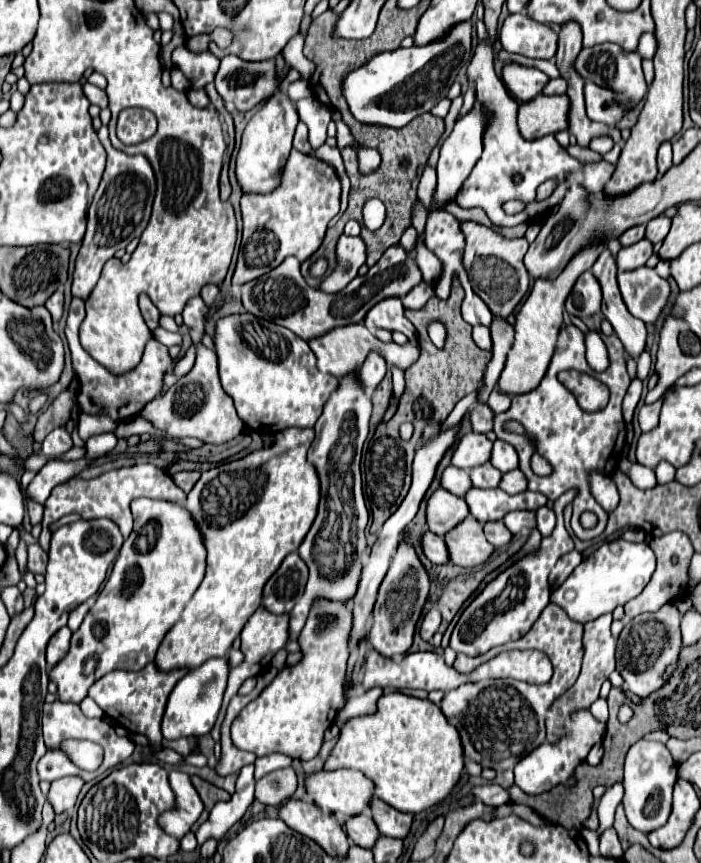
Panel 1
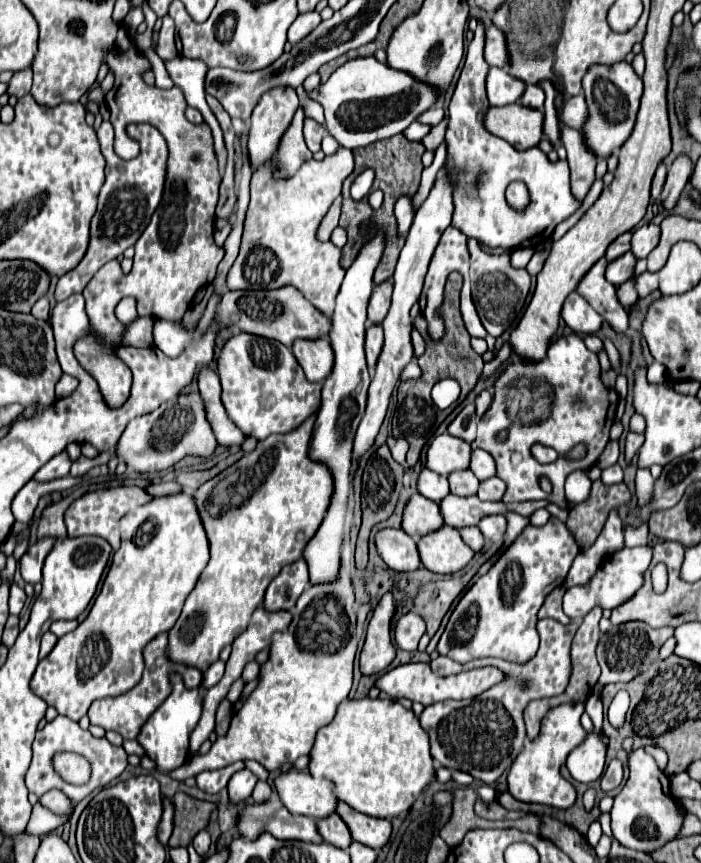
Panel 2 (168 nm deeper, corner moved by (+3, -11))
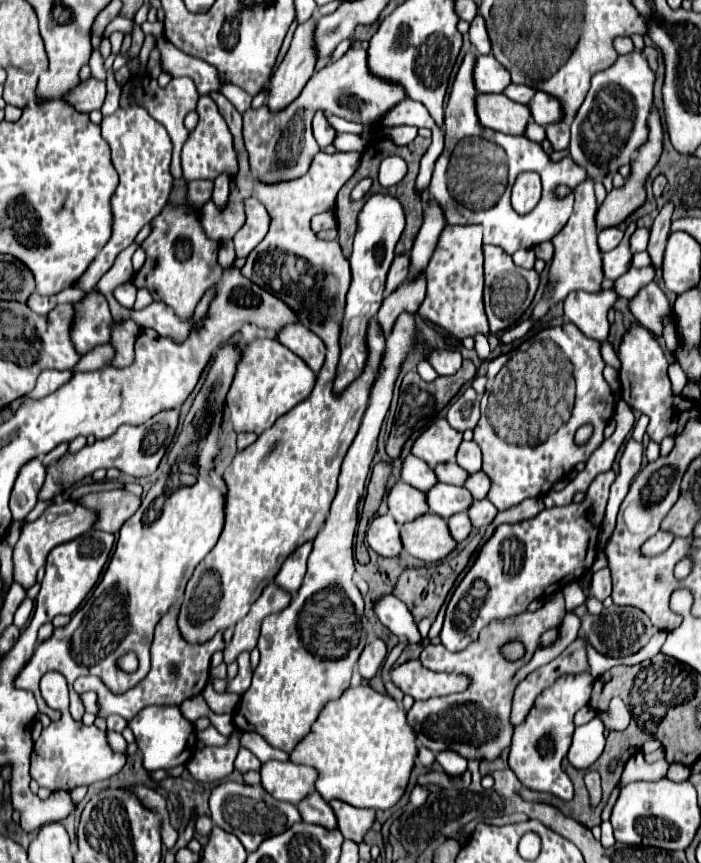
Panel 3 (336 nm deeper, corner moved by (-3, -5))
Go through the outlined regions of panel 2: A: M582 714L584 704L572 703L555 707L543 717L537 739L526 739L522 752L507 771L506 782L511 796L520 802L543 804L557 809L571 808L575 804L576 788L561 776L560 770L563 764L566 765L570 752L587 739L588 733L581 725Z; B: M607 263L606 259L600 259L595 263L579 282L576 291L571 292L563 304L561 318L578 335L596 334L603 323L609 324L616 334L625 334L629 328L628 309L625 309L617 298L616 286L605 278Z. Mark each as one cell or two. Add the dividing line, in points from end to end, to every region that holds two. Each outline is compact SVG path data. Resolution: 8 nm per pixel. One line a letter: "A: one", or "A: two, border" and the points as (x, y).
A: one
B: two, border (576, 291), (600, 315), (604, 322)

